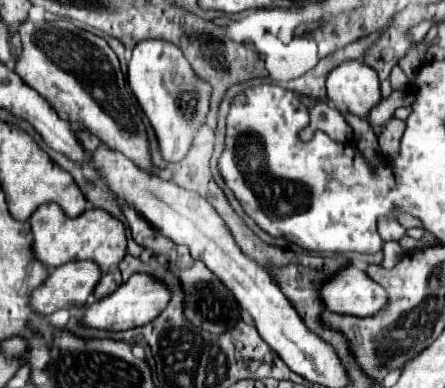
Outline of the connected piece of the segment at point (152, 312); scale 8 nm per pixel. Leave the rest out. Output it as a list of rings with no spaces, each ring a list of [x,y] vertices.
[[[135,273],[115,293],[101,299],[99,303],[87,305],[85,311],[83,311],[81,321],[87,327],[93,327],[93,329],[125,331],[125,329],[147,325],[149,321],[153,321],[169,305],[169,301],[171,301],[171,291],[163,281],[159,281],[159,279],[155,279],[155,277],[147,275],[147,273]]]

